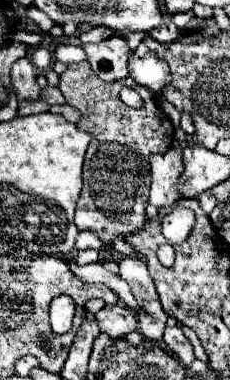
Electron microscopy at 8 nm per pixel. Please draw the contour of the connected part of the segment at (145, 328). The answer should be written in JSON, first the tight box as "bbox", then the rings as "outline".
{"bbox":[120,256,168,342],"outline":[[[128,256],[120,260],[120,278],[124,278],[132,294],[138,302],[138,324],[140,332],[154,342],[162,340],[164,328],[166,328],[166,318],[168,314],[162,310],[158,292],[154,288],[154,282],[146,270],[146,260],[140,256]]]}

